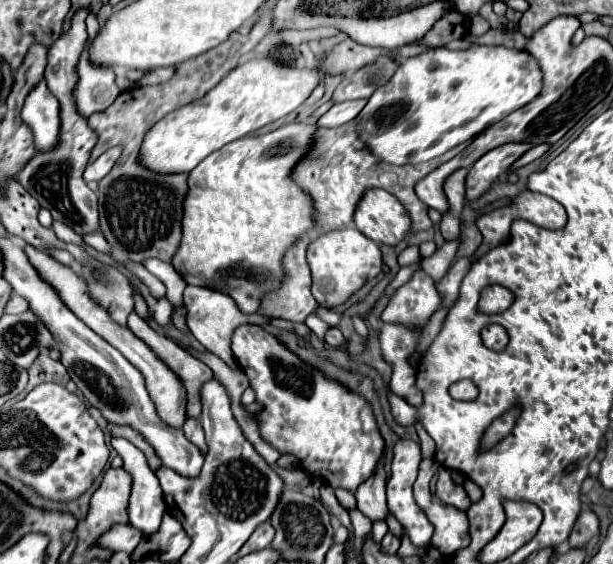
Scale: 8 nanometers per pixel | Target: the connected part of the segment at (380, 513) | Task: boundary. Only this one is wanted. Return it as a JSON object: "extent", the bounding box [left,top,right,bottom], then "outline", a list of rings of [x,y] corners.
{"extent":[356,455,388,521],"outline":[[[384,455],[380,457],[374,475],[364,481],[356,489],[356,501],[358,509],[372,521],[386,519],[388,507],[386,507],[386,471],[384,471]]]}

